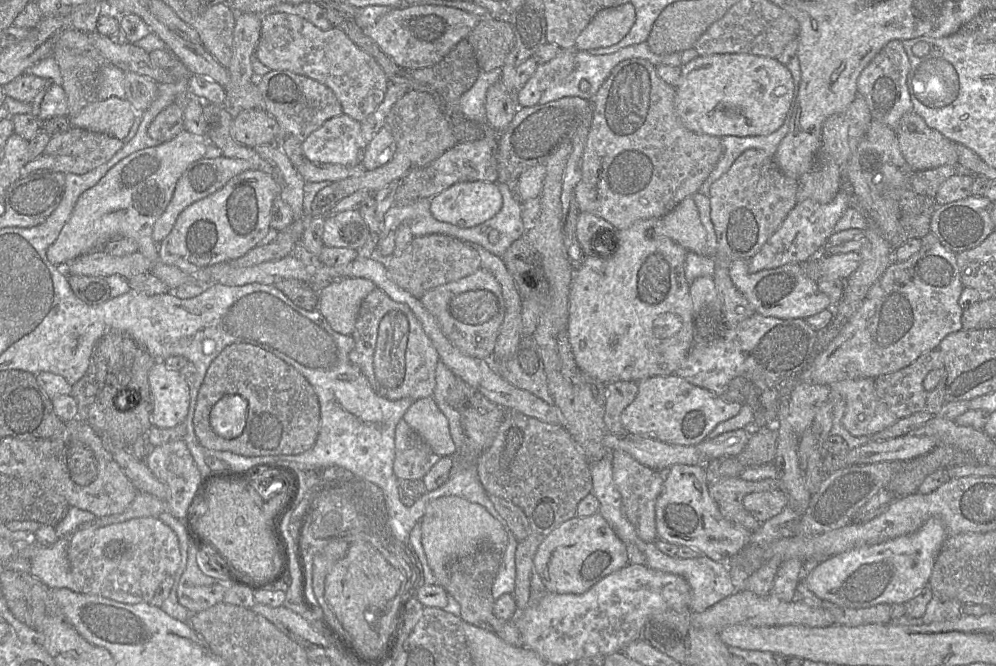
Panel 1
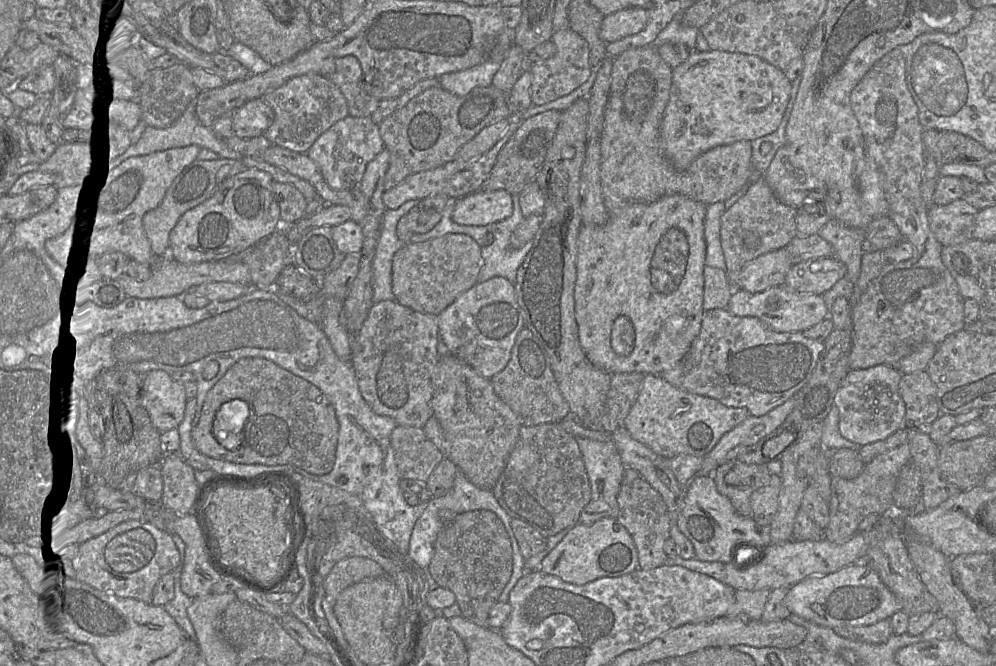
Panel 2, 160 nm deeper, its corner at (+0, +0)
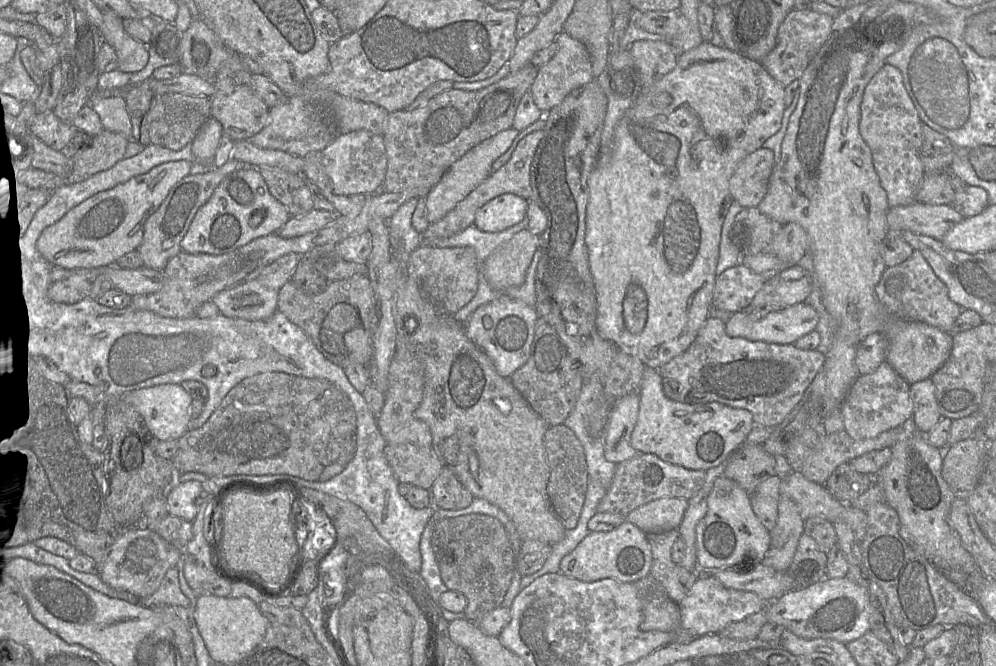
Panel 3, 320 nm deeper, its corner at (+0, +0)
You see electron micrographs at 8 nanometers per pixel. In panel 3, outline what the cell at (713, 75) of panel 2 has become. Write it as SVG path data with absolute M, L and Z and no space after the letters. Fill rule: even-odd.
M703 42L689 51L679 53L676 66L651 86L643 87L632 107L618 122L610 150L597 161L588 178L585 244L596 293L597 331L619 351L636 357L645 367L659 369L683 353L711 315L721 230L733 202L729 191L729 179L746 156L762 148L763 143L779 131L785 109L785 87L777 82L760 62L726 47L716 47L709 42ZM663 92L667 92L672 101L667 107L659 108L653 104L653 97Z

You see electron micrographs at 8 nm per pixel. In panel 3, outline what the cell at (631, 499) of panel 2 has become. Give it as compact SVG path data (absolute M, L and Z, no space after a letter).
M678 529L647 534L647 538L652 554L650 575L664 587L668 596L679 604L698 577L710 574L690 571L680 563L673 562L671 549L679 538Z

